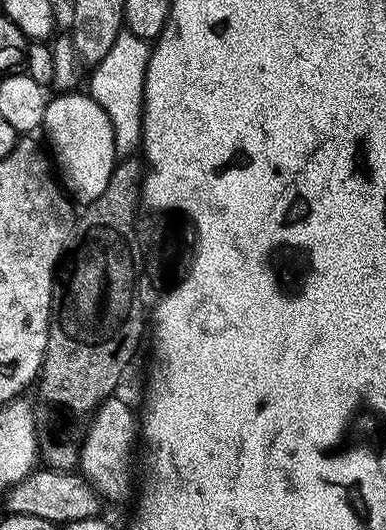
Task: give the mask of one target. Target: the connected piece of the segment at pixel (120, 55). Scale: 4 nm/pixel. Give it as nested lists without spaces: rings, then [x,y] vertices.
[[[122,31],[116,42],[105,54],[105,59],[96,63],[91,75],[89,95],[109,115],[109,123],[113,123],[113,139],[115,152],[120,158],[127,157],[140,148],[143,139],[143,92],[145,91],[145,75],[147,64],[151,58],[148,42],[137,35]]]

